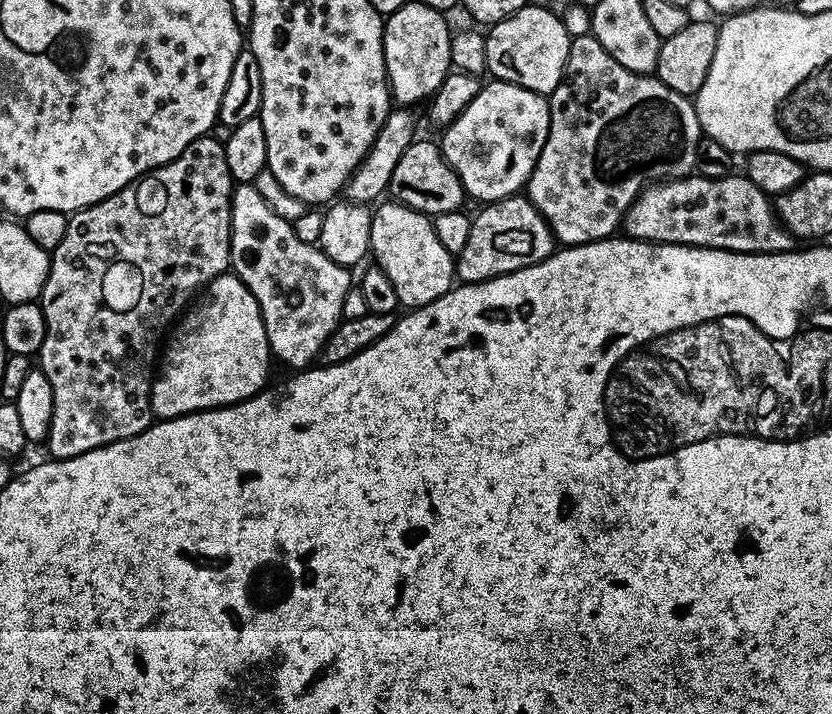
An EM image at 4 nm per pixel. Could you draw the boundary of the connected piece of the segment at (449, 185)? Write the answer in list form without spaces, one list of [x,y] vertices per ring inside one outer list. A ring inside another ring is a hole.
[[[417,138],[398,158],[398,166],[394,166],[394,174],[390,174],[387,195],[397,204],[404,204],[415,212],[422,212],[429,218],[438,214],[455,212],[466,200],[466,193],[458,174],[444,160],[440,145],[435,139]]]

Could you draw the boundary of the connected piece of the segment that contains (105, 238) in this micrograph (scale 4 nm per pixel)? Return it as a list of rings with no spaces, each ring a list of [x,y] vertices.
[[[209,134],[199,136],[194,142],[190,142],[190,146],[186,146],[186,150],[182,150],[182,154],[178,154],[178,158],[174,158],[160,168],[153,168],[152,171],[145,172],[140,179],[127,184],[125,188],[118,190],[110,198],[89,208],[81,208],[80,211],[71,213],[62,242],[58,242],[58,246],[50,254],[48,277],[38,297],[39,306],[46,318],[46,338],[38,353],[38,368],[39,371],[46,374],[46,378],[50,378],[50,390],[54,390],[54,414],[46,437],[47,455],[51,459],[69,460],[95,448],[101,448],[119,440],[128,440],[131,436],[142,434],[146,429],[152,427],[154,423],[152,381],[154,369],[158,364],[158,349],[170,325],[189,307],[193,297],[214,277],[229,271],[232,255],[233,187],[234,181],[230,174],[230,166],[226,166],[226,150],[223,144],[216,140],[215,135]]]

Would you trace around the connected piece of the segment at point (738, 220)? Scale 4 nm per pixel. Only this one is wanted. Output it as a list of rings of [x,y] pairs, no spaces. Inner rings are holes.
[[[699,174],[683,180],[653,182],[641,192],[624,215],[623,231],[631,239],[647,240],[654,244],[686,244],[694,248],[725,248],[731,252],[791,252],[794,237],[777,216],[773,201],[746,174],[706,177]]]

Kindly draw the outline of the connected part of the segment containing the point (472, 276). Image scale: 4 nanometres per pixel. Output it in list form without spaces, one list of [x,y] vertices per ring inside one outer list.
[[[527,195],[507,196],[504,200],[485,203],[480,213],[472,216],[470,238],[454,260],[454,276],[461,284],[477,284],[531,264],[542,262],[554,251],[554,237]]]

